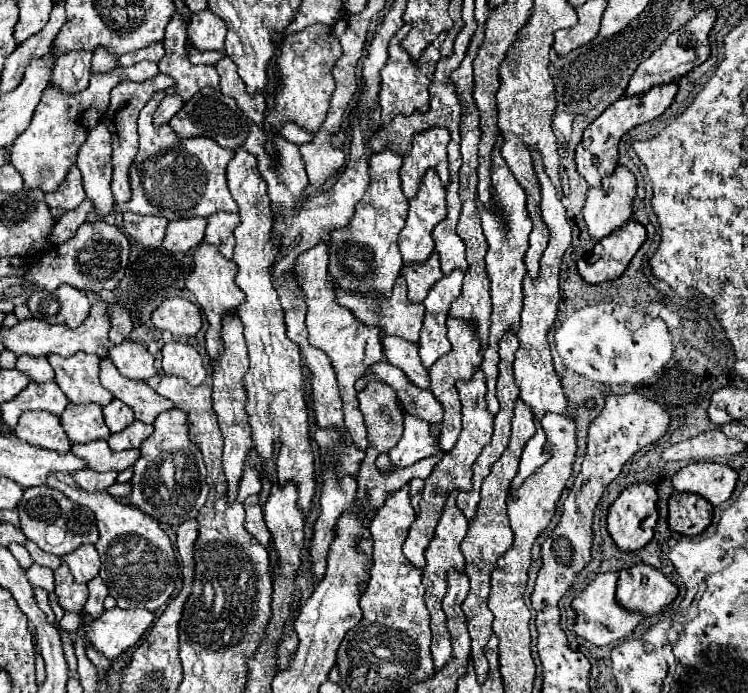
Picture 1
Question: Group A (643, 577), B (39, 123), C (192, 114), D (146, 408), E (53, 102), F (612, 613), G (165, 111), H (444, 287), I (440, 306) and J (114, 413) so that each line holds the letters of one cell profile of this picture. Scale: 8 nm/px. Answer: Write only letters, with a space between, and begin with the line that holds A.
A
B E
C
D
F
G
H I
J

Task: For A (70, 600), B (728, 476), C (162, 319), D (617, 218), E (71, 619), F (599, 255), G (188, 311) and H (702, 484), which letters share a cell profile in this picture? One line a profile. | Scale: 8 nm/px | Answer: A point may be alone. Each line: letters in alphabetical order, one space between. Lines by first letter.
A
B H
C G
D
E
F

